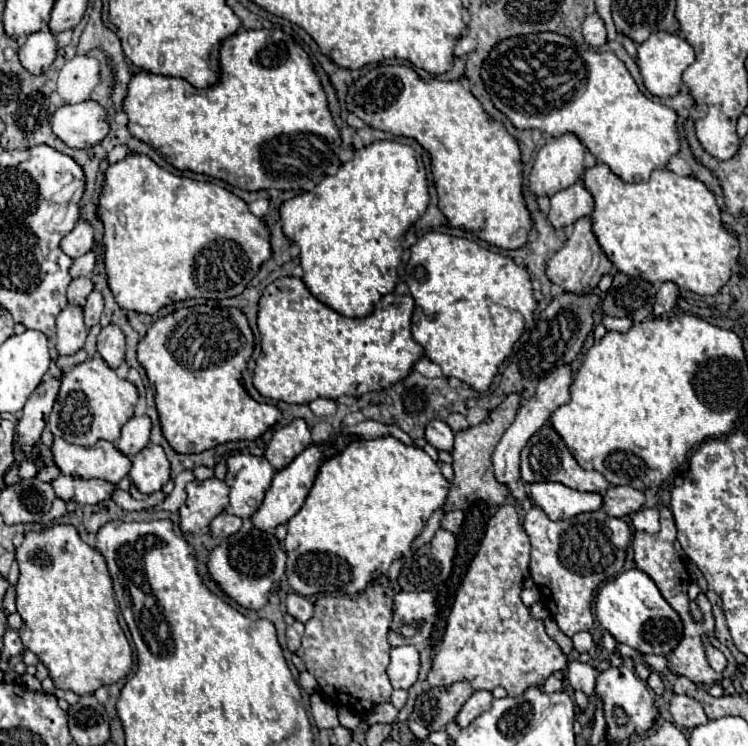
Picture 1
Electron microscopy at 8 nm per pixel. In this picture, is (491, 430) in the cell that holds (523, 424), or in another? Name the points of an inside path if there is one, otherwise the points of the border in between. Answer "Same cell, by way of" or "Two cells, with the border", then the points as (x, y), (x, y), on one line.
Two cells, with the border (510, 501), (507, 487), (498, 483), (494, 477), (491, 458), (496, 445), (504, 436), (506, 429), (514, 422), (517, 410), (521, 407), (522, 403)

